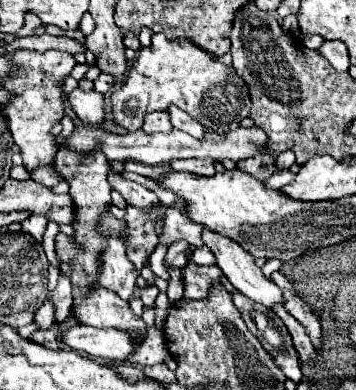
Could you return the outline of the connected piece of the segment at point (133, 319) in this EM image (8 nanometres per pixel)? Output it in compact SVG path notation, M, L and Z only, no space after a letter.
M74 289L74 305L78 305L78 317L82 317L84 325L92 325L98 329L118 329L118 331L134 331L146 333L146 325L140 317L130 311L128 301L122 301L116 293L108 289L98 289L94 297L80 297Z

